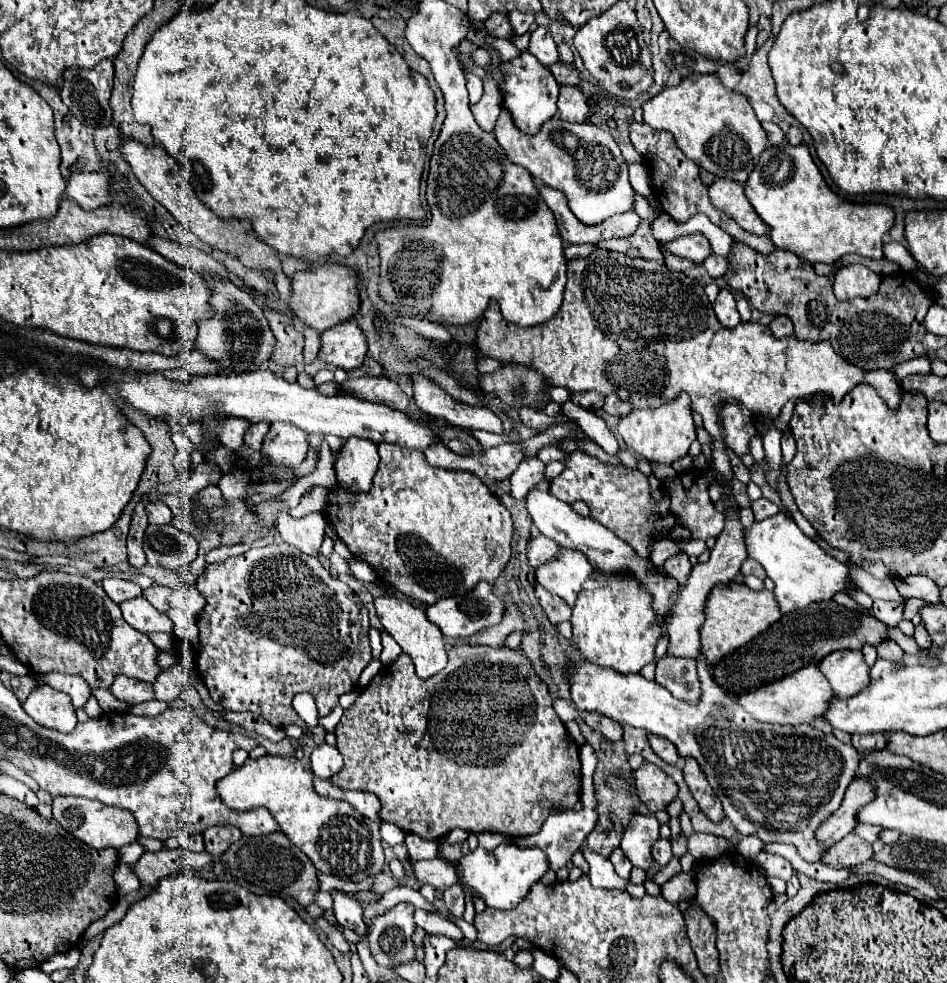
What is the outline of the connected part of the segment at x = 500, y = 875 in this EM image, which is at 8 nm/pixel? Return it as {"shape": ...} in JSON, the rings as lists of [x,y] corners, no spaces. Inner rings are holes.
{"shape":[[[501,842],[495,850],[485,850],[479,846],[477,850],[469,852],[465,858],[453,862],[453,868],[457,870],[459,882],[469,888],[471,902],[479,898],[489,908],[511,910],[525,898],[531,884],[539,882],[539,878],[549,870],[549,862],[541,850],[533,850],[533,848],[521,850],[509,842]]]}

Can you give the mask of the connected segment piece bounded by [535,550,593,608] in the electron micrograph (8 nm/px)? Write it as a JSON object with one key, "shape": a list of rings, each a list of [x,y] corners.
{"shape":[[[563,550],[559,560],[537,568],[537,582],[551,594],[557,594],[567,602],[569,608],[575,606],[585,580],[593,578],[593,566],[587,558],[575,550]]]}

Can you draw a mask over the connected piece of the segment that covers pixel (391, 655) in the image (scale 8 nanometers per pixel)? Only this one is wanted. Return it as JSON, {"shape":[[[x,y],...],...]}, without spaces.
{"shape":[[[381,634],[381,640],[383,640],[383,652],[381,652],[381,662],[383,664],[389,664],[389,662],[393,662],[403,650],[401,650],[401,646],[389,636],[389,634]]]}

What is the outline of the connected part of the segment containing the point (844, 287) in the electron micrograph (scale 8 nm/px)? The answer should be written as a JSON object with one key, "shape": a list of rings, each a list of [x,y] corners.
{"shape":[[[851,264],[851,266],[841,268],[835,274],[833,290],[835,290],[837,300],[841,302],[853,300],[853,298],[869,298],[877,294],[879,282],[881,278],[873,270],[865,268],[863,264]]]}

